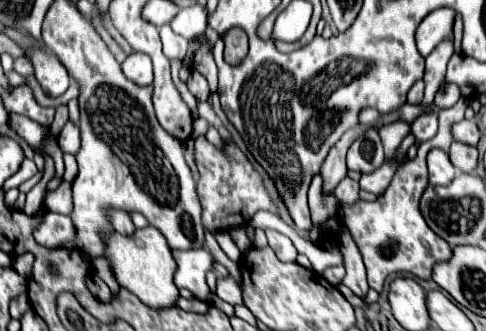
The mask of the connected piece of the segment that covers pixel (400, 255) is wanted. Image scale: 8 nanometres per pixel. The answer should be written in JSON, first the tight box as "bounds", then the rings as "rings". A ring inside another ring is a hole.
{"bounds":[340,98,468,292],"rings":[[[460,98],[454,108],[440,110],[438,134],[432,140],[420,144],[418,156],[414,160],[406,160],[404,164],[400,164],[398,172],[394,174],[390,186],[386,188],[386,192],[382,196],[378,196],[374,202],[360,200],[354,206],[344,206],[342,212],[340,212],[342,220],[350,228],[352,236],[354,236],[354,240],[356,240],[360,252],[362,252],[362,258],[364,258],[364,264],[366,264],[366,270],[368,270],[368,284],[376,292],[382,292],[382,284],[388,278],[388,274],[392,274],[392,272],[402,272],[402,270],[412,272],[412,268],[414,268],[416,272],[424,274],[424,268],[426,268],[426,276],[422,276],[422,278],[428,280],[430,274],[432,274],[432,266],[436,262],[448,260],[452,256],[450,246],[440,236],[436,236],[428,228],[428,224],[424,222],[424,218],[418,210],[418,202],[420,202],[422,192],[428,186],[426,154],[432,148],[442,148],[442,150],[450,148],[450,144],[452,144],[450,124],[464,118],[464,110],[468,108],[466,102],[468,102],[466,98]],[[422,256],[426,256],[426,260]],[[418,266],[422,266],[422,270],[418,270]]]}

